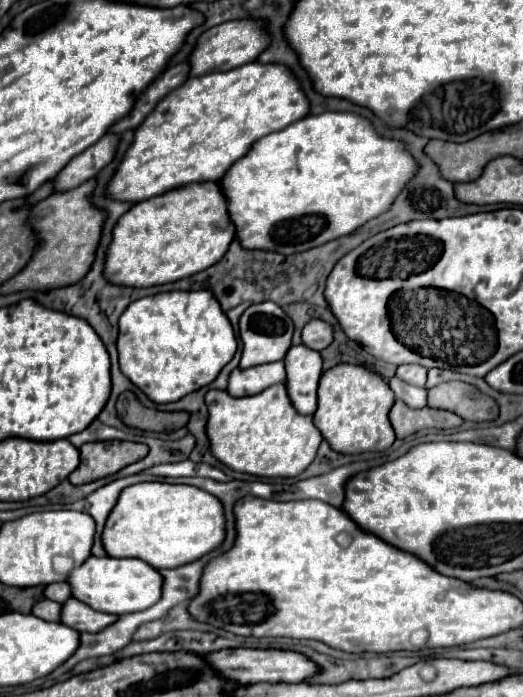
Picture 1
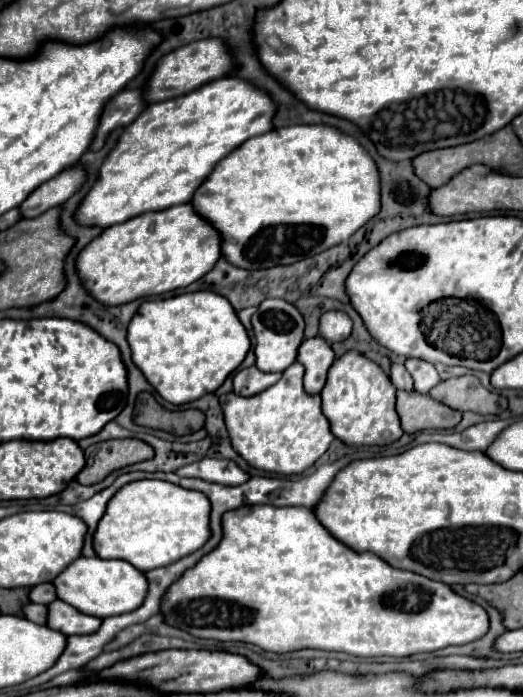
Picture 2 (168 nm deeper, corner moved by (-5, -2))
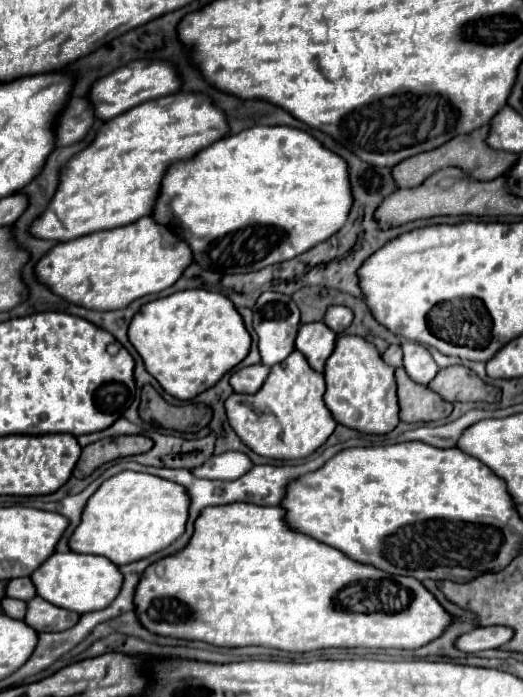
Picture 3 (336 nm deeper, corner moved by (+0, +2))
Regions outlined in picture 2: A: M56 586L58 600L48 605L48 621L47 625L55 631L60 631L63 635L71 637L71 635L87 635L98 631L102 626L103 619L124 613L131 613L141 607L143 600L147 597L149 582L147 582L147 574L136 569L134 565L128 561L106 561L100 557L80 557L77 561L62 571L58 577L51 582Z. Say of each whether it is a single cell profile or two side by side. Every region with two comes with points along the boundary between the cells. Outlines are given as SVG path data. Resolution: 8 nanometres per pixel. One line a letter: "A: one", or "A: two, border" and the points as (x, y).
A: two, border (58, 599), (60, 598), (68, 602), (83, 613), (97, 616), (102, 620)

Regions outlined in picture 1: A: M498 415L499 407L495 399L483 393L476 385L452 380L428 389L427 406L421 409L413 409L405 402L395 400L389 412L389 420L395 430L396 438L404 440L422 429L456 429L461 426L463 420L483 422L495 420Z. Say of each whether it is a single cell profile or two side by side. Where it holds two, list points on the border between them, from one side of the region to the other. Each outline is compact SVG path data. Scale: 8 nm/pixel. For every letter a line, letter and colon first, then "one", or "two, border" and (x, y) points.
A: two, border (427, 406), (452, 411), (464, 419)

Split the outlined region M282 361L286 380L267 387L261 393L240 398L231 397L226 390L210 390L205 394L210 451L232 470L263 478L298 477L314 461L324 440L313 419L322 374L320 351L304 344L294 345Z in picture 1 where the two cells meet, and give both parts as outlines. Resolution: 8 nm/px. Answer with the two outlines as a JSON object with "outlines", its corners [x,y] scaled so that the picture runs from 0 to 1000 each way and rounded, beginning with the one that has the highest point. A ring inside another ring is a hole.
{"outlines":[[[[581,494],[556,496],[539,515],[549,562],[570,593],[598,595],[606,588],[608,551],[616,537],[612,504]]],[[[547,545],[507,561],[447,571],[432,560],[396,561],[396,624],[402,647],[440,673],[507,686],[558,686],[579,679],[600,661],[618,623],[606,615],[598,595],[570,593],[549,562]]]]}

